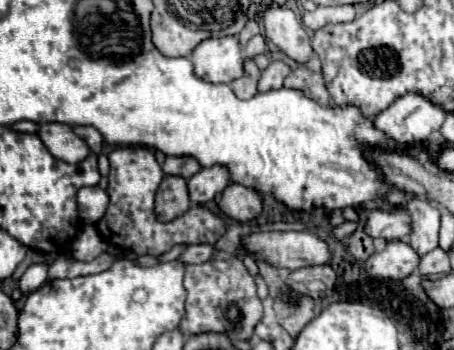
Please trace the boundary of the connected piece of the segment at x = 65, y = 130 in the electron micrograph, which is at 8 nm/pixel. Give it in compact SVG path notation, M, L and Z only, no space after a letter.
M42 123L38 125L38 137L42 139L42 143L46 145L46 149L62 161L68 163L76 163L82 161L90 149L86 145L86 141L82 141L70 125L64 123Z

